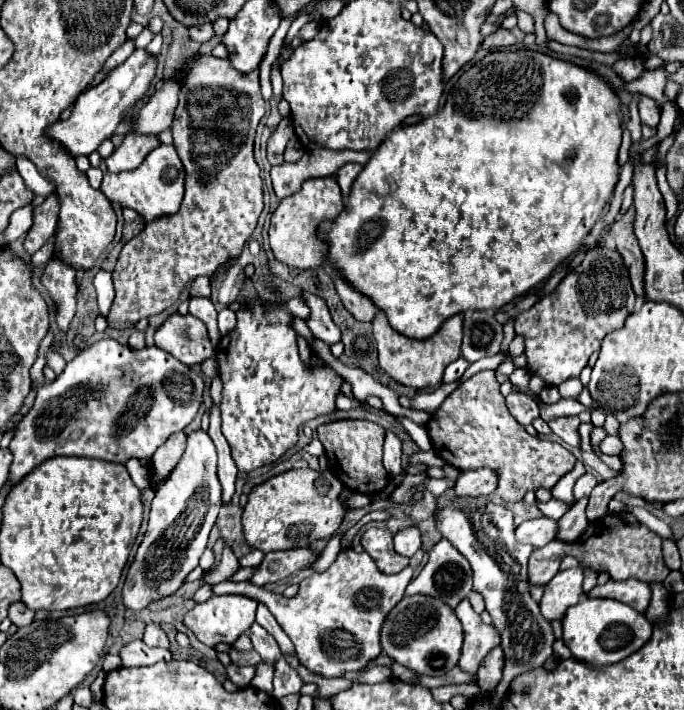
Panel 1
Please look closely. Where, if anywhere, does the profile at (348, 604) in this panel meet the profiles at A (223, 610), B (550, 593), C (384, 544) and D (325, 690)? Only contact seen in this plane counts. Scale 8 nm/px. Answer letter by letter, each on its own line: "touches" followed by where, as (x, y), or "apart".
A: touches (237, 594)
B: apart
C: touches (379, 569)
D: touches (314, 672)

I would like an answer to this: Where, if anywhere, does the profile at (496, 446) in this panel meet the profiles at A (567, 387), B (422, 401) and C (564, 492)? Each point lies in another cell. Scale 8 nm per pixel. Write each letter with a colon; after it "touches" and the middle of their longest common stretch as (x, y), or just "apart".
A: apart
B: touches (445, 398)
C: touches (563, 475)

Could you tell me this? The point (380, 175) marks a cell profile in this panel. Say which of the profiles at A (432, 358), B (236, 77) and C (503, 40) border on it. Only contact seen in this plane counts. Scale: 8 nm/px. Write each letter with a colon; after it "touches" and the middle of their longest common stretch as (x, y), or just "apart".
A: touches (410, 336)
B: apart
C: touches (503, 47)

